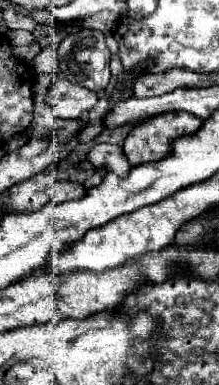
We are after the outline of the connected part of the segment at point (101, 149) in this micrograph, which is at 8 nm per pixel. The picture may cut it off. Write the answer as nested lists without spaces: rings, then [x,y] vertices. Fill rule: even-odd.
[[[96,144],[92,150],[90,150],[90,156],[88,156],[90,164],[100,170],[108,170],[108,172],[114,172],[122,178],[126,178],[126,174],[130,172],[130,162],[122,150],[122,146],[116,146],[116,144]]]

